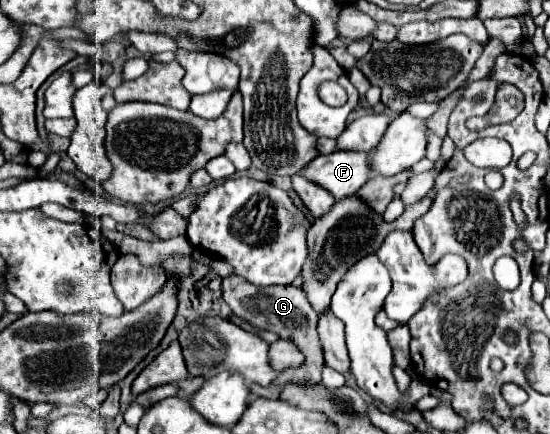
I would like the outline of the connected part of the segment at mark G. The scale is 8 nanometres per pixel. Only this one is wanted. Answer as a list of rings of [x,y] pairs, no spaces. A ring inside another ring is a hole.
[[[231,276],[231,278],[223,280],[223,300],[229,304],[229,308],[235,316],[239,316],[241,320],[245,320],[261,330],[275,328],[275,332],[279,336],[291,340],[305,356],[305,362],[301,366],[281,370],[277,374],[275,382],[271,382],[269,386],[261,387],[252,384],[249,389],[253,396],[277,400],[287,382],[317,384],[321,380],[321,370],[323,370],[325,362],[323,362],[323,348],[319,346],[319,334],[317,334],[319,316],[315,314],[315,310],[311,310],[311,304],[305,298],[305,292],[301,288],[295,288],[295,286],[265,286],[265,288],[261,288],[261,286],[251,286],[251,282],[247,282],[245,278]]]

